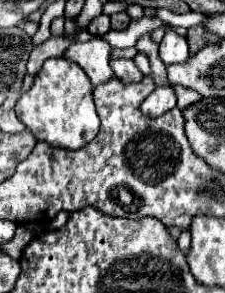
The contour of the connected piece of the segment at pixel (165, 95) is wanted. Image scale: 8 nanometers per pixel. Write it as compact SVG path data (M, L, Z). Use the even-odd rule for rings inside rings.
M158 85L140 105L140 109L146 117L160 117L162 113L170 111L172 107L176 107L176 95L170 87L162 87L162 85Z

